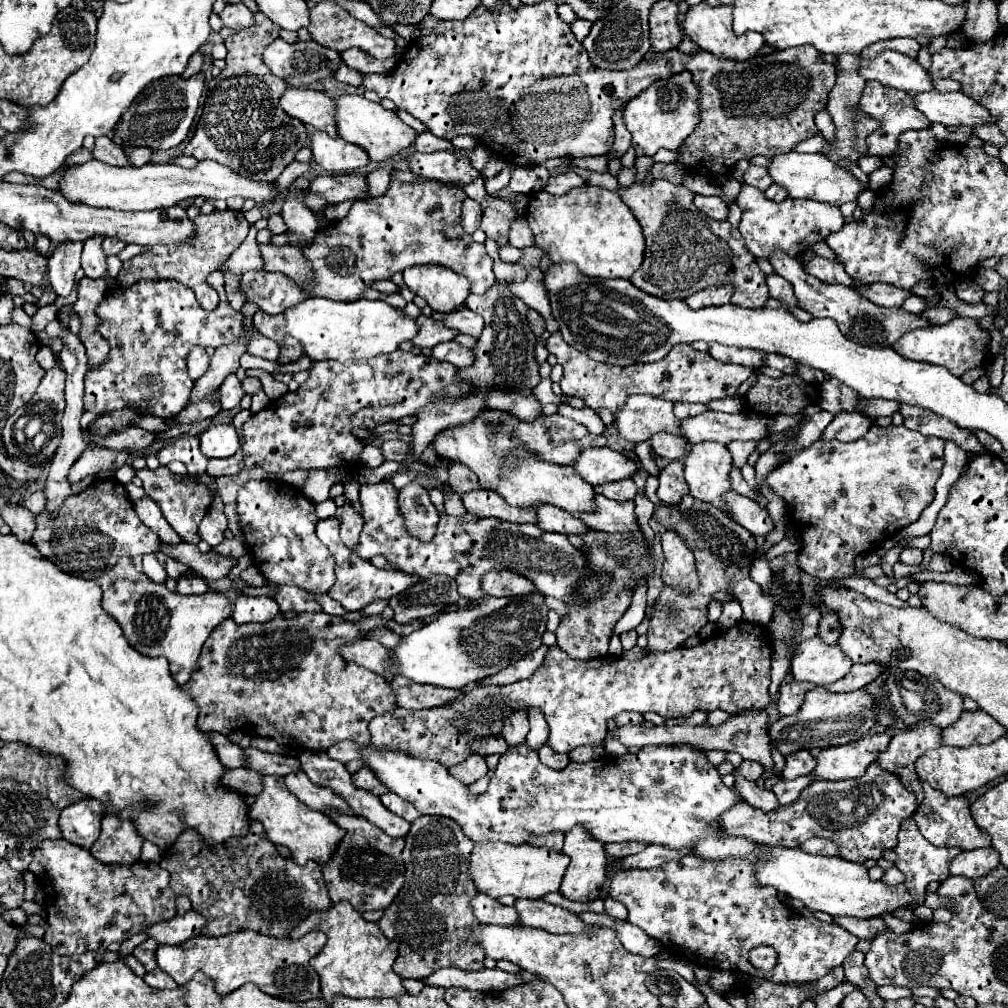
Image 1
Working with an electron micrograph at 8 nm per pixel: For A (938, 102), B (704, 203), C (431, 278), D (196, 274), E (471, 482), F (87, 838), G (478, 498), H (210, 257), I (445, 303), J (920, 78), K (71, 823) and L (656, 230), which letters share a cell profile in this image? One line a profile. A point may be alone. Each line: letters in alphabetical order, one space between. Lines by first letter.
A
B
C I
D H
E
F K
G
J
L

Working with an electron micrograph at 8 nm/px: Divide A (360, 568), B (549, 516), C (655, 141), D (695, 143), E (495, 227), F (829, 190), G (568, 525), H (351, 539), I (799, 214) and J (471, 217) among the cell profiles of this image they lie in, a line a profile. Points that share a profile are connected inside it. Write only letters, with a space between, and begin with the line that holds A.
A
B G
C
D
E
F
H
I
J

